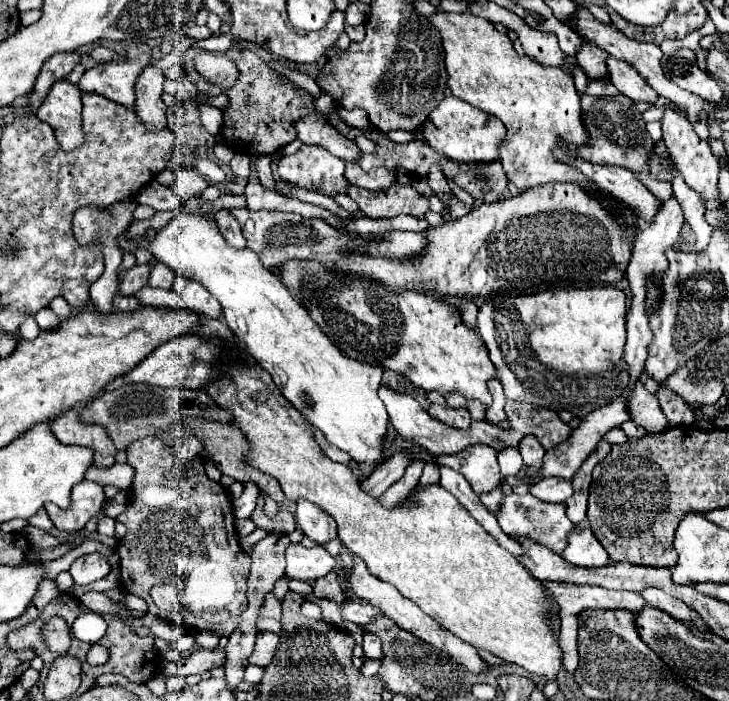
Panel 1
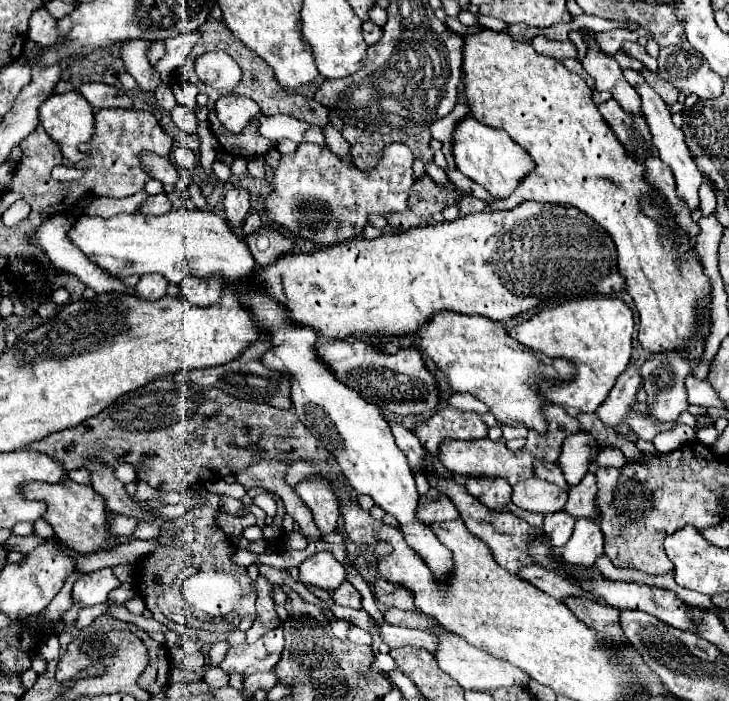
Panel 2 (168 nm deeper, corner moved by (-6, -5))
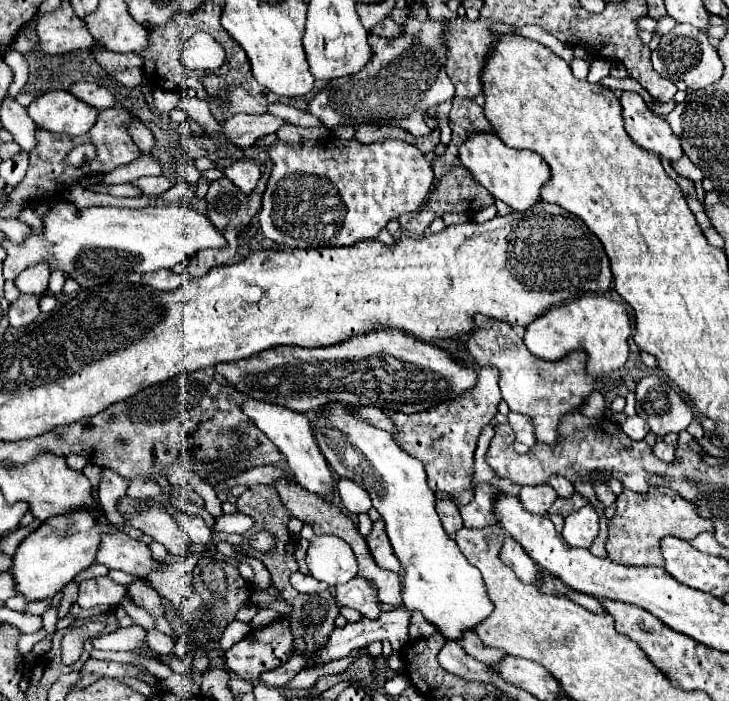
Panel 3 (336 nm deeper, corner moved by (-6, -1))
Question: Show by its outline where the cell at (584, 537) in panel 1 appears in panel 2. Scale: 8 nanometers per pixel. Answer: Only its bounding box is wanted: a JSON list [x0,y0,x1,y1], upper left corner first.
[561,518,603,566]

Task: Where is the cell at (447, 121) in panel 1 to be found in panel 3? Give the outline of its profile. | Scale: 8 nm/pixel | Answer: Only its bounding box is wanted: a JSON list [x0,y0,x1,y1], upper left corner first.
[459,132,549,212]

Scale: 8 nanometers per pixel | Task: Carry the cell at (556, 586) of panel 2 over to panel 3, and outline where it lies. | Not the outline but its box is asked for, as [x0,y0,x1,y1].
[501,536,541,586]

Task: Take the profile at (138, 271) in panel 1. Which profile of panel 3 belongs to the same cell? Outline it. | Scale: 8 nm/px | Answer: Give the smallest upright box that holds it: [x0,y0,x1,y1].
[143,270,189,290]

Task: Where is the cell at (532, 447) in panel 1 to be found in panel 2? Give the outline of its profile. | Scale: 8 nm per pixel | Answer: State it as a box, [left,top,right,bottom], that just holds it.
[535,464,567,490]

